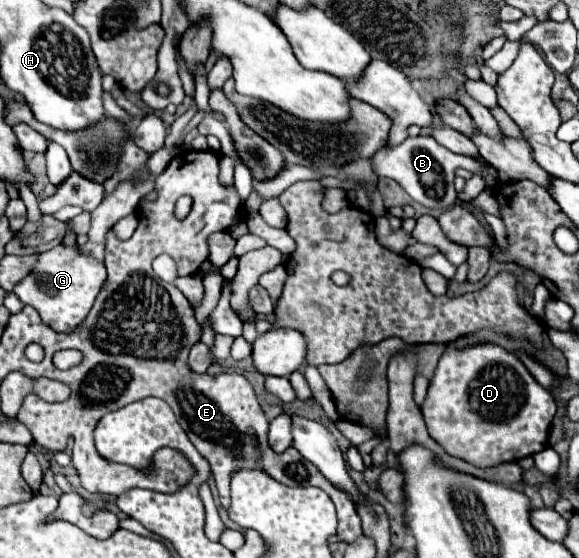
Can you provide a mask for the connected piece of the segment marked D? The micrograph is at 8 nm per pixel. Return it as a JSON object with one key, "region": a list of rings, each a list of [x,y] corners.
{"region":[[[457,342],[445,344],[445,352],[439,358],[435,374],[429,384],[427,398],[421,406],[427,430],[431,438],[447,450],[449,456],[457,456],[473,462],[475,466],[495,466],[501,462],[517,462],[547,446],[547,434],[551,418],[555,416],[555,400],[543,390],[523,362],[493,342],[479,342],[465,348],[457,348]]]}

